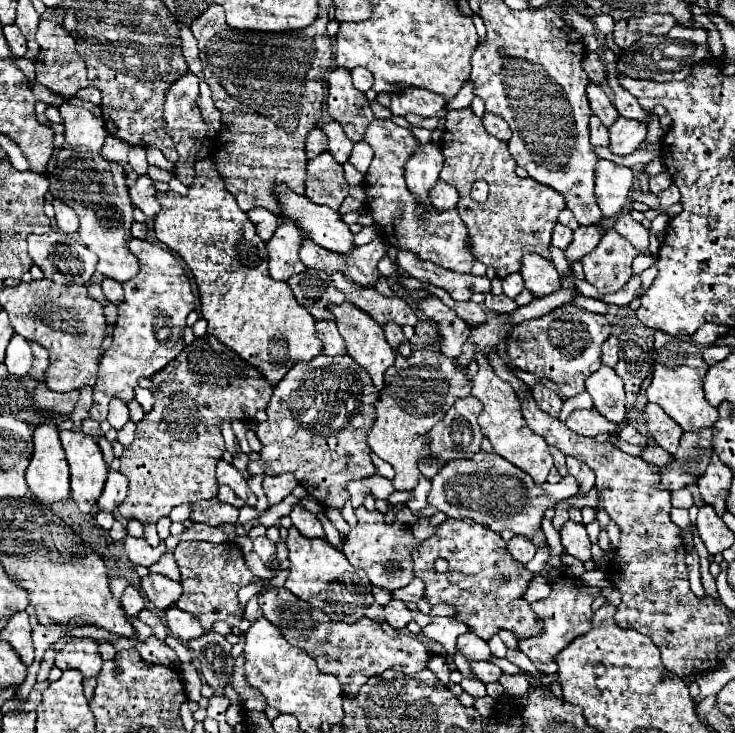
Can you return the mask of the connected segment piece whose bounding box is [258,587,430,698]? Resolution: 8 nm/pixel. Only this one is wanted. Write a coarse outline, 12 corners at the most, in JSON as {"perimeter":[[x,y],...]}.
{"perimeter":[[267,588],[258,602],[290,644],[316,658],[354,698],[392,668],[424,670],[424,644],[386,636],[362,618],[332,622],[322,610]]}

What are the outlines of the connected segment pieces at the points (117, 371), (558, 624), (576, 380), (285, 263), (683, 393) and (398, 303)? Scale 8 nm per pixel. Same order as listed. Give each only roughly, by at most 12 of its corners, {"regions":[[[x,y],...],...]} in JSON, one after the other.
{"regions":[[[148,240],[102,356],[90,418],[134,400],[184,350],[194,294],[182,262]],[[572,576],[552,582],[532,604],[544,634],[518,642],[538,672],[554,674],[556,656],[592,626],[600,596]],[[572,304],[526,320],[506,338],[508,358],[584,392],[602,366],[612,326]],[[284,222],[266,244],[270,276],[286,282],[304,272],[302,232]],[[654,336],[646,398],[682,430],[710,428],[696,344]],[[332,274],[346,302],[380,326],[418,324],[412,306]]]}

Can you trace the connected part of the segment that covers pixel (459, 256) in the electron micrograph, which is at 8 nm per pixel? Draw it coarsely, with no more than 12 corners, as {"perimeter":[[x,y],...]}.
{"perimeter":[[392,120],[364,138],[366,208],[398,250],[452,272],[474,256],[456,210],[422,206],[404,180],[418,140]]}

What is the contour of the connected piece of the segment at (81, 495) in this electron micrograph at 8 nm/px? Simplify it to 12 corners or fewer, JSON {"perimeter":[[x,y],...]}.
{"perimeter":[[60,430],[70,498],[90,514],[108,466],[92,436]]}

